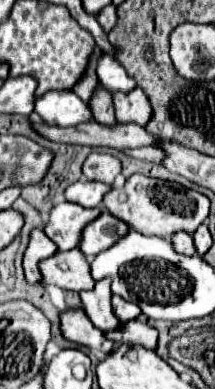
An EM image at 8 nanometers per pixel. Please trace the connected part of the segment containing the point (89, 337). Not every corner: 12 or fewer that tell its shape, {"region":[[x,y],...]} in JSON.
{"region":[[61,313],[65,339],[111,353],[115,345],[83,313]]}

